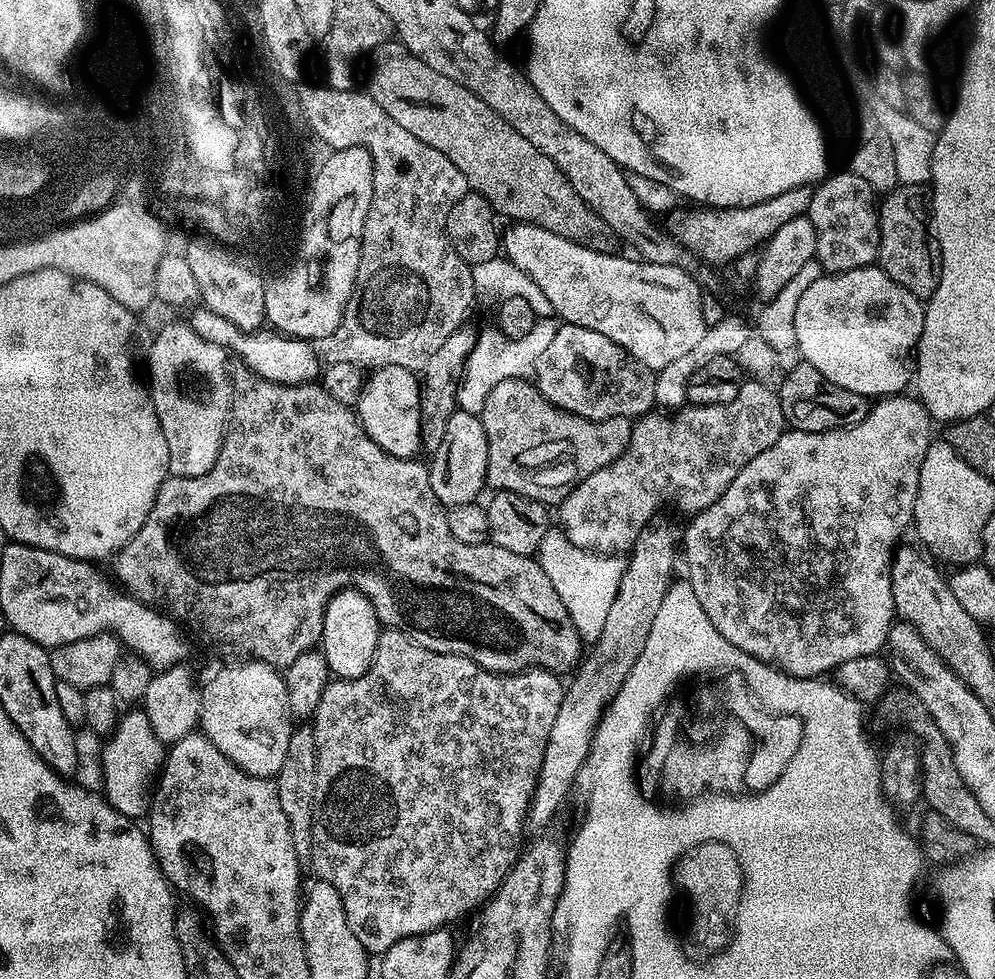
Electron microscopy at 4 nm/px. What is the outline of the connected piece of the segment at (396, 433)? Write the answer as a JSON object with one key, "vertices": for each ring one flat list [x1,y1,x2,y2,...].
{"vertices":[[386,366,385,368,375,369,365,379,364,387,360,389,360,401,354,406,354,411,360,417,360,424,366,430,382,450,386,450,392,456,398,458,413,459,421,451,420,443,420,385,417,373,410,371,402,366]]}

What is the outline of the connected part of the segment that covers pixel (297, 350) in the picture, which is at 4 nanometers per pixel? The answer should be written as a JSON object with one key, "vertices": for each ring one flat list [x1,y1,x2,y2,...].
{"vertices":[[203,306,193,307,191,312,192,317,187,317,186,322,194,330,194,334,206,338,206,342,214,342,214,346,222,346,233,357,240,356,243,367,252,375,279,384,307,384,317,379,320,365,318,366,315,347,309,341,286,336,268,326,261,326,254,332,243,332,241,328,234,326,234,322,222,318,222,314,214,314,214,310]]}

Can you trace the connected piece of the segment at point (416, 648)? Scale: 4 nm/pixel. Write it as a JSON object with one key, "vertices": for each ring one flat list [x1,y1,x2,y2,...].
{"vertices":[[388,628,381,631,372,665,368,667,366,674,362,674,353,680,329,679,326,690,322,690,322,702,318,702,314,725,311,727,312,733,316,738,316,749,318,750,318,782,316,783,316,805,312,811,312,854,310,865,312,864,313,870,316,871,315,875,319,879,330,882,330,886,334,886,334,890,338,890,338,894,342,898,342,906,346,910,346,922,350,922,350,930,354,930,354,934,358,937,358,942,362,942,362,946,369,954,382,954,386,950,390,950,390,946,394,946,394,942,402,942,402,938,426,934,435,930,435,928,451,925,451,920,456,920,459,916,466,915,471,908,473,910,479,909,491,897,492,893,499,888,504,877,512,871,518,855,518,849,521,847,520,835,523,834,524,828,526,829,528,807,532,804,532,795,536,789,538,774,542,770,542,758,546,754,546,742,550,738,550,729,554,727,554,722,558,718,558,706,562,706,565,685,563,683,560,684,560,680,561,677,557,673,547,672,545,668,526,668,522,672,509,672,507,674,491,672,482,667,481,664,475,664,473,660,465,656,455,656,449,652,430,650,426,646,414,642,409,633,401,632,398,628]]}

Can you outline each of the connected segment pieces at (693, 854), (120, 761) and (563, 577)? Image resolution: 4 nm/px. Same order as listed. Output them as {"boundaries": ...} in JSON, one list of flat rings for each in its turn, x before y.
{"boundaries":[[[704,842,675,863,675,885,686,894,692,908,692,938,704,954,715,954,730,939,731,916,739,908,743,872,731,847,723,842]],[[143,710,125,711,116,729,103,741,100,760,104,763,103,795,114,810,126,818,143,821,152,808,152,797,164,766,166,745,154,734,150,718]],[[568,540,560,547,560,580,554,580,554,590,562,598,572,625,580,633,581,641,594,642,600,636,606,617,610,614,611,603,617,597,622,574,627,561,621,555,606,556,573,548]]]}

